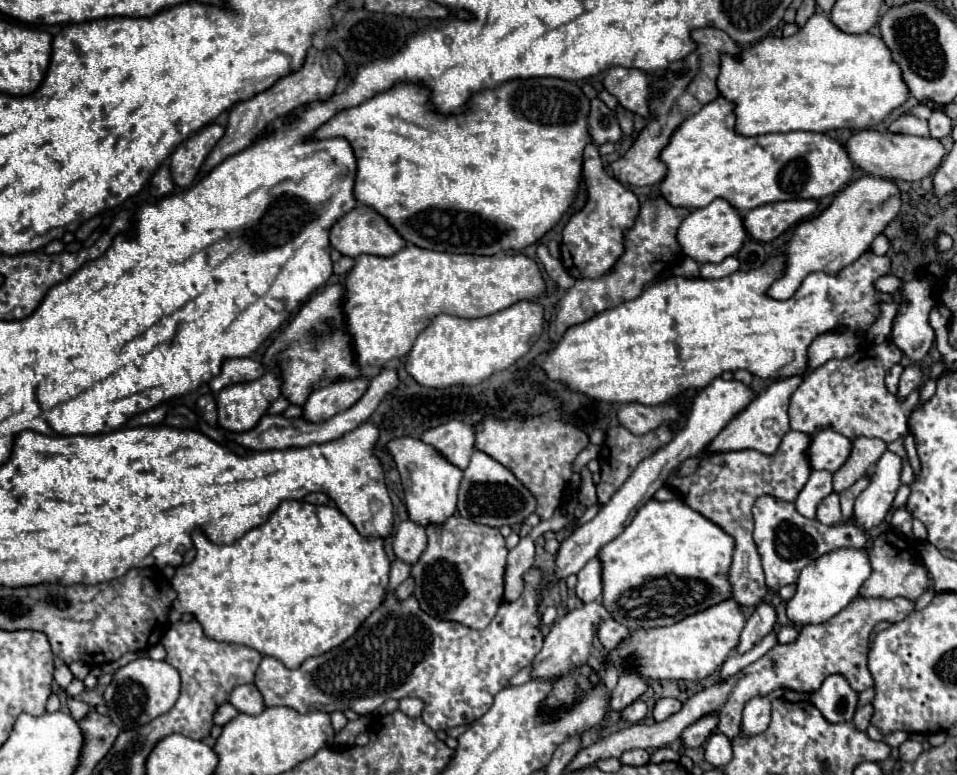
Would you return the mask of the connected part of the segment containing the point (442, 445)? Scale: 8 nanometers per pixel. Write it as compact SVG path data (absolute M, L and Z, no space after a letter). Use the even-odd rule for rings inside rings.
M449 420L437 428L425 430L421 440L429 442L445 460L453 462L453 466L465 470L473 452L475 432L473 426L467 426L459 420Z

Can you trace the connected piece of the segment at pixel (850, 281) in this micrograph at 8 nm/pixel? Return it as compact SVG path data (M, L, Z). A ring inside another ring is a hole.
M867 250L837 274L809 274L789 300L773 300L767 292L769 286L783 276L785 264L787 256L779 254L769 258L757 270L739 270L719 280L673 276L651 284L639 298L605 310L583 324L571 326L557 348L553 346L549 354L539 356L535 364L543 366L549 378L561 380L571 390L583 392L595 400L657 406L669 402L683 390L703 390L713 382L713 378L719 378L727 370L749 370L753 376L763 380L781 380L791 378L793 374L803 376L807 372L805 354L809 352L809 342L813 342L817 334L825 334L825 330L833 330L833 326L849 326L849 330L867 332L881 314L881 302L893 302L891 294L875 288L875 282L891 272L889 256L877 256Z

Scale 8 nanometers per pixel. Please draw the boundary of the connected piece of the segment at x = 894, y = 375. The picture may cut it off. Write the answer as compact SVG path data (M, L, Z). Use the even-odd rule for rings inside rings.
M895 364L895 366L889 370L887 378L885 378L887 390L889 390L891 394L895 394L895 392L897 392L897 382L899 382L899 376L901 376L901 372L903 372L903 366L901 366L901 364Z

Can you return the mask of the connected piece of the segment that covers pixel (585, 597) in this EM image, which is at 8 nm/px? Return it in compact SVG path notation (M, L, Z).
M591 558L585 564L585 568L577 574L575 594L583 604L601 598L601 564L597 558Z

